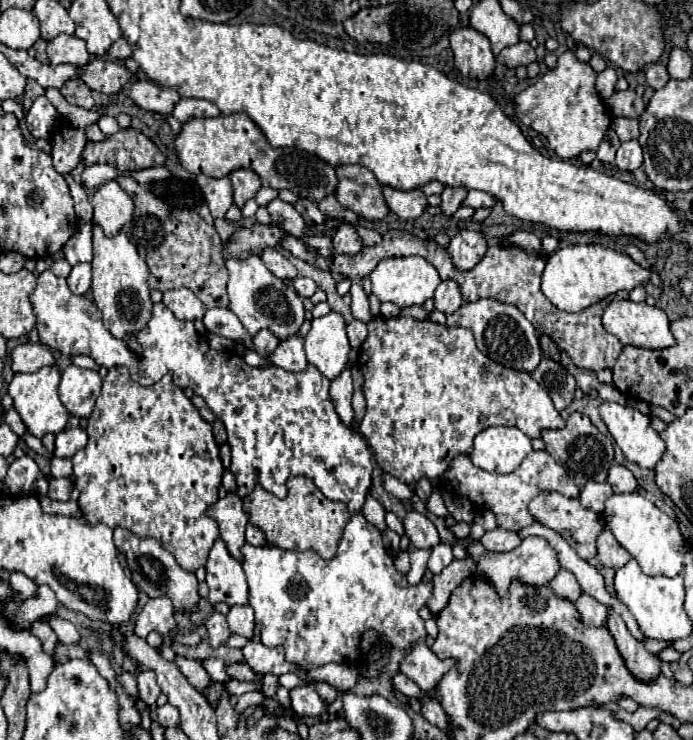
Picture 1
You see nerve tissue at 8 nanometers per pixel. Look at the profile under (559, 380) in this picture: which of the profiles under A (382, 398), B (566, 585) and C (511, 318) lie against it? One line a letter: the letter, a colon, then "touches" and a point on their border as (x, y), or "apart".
A: touches (547, 392)
B: apart
C: touches (537, 366)

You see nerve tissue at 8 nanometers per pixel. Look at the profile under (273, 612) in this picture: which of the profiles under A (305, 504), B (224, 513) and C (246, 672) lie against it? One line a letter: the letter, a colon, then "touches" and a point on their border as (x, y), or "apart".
A: touches (313, 548)
B: touches (241, 551)
C: apart

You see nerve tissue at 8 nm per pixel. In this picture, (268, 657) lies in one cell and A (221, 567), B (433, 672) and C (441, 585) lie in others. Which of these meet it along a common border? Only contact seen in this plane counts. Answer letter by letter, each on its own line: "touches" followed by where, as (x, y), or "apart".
A: apart
B: apart
C: apart

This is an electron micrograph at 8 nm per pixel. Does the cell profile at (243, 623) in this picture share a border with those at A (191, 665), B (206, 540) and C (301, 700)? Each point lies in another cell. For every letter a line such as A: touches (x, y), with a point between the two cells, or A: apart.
A: apart
B: apart
C: apart

